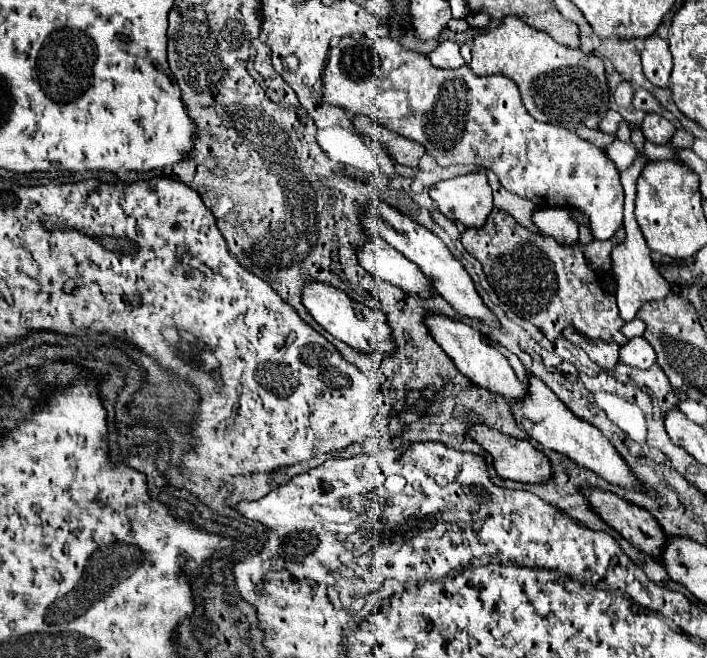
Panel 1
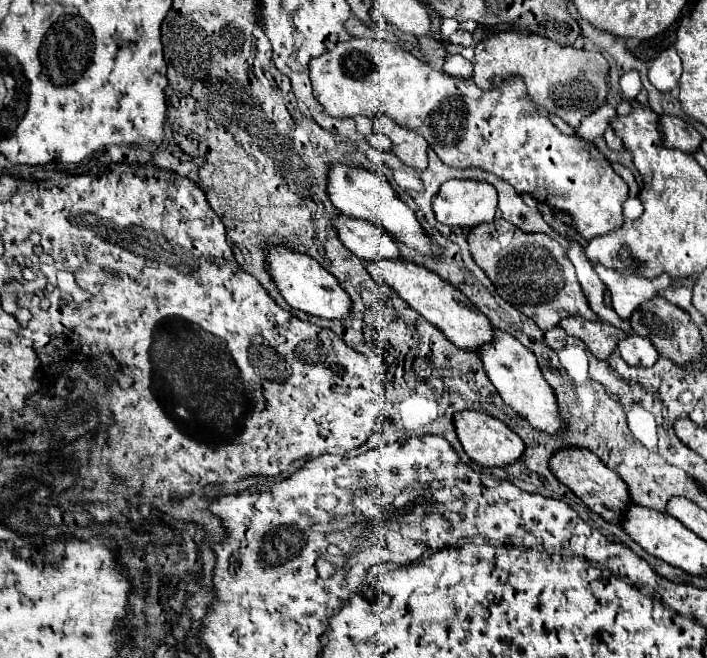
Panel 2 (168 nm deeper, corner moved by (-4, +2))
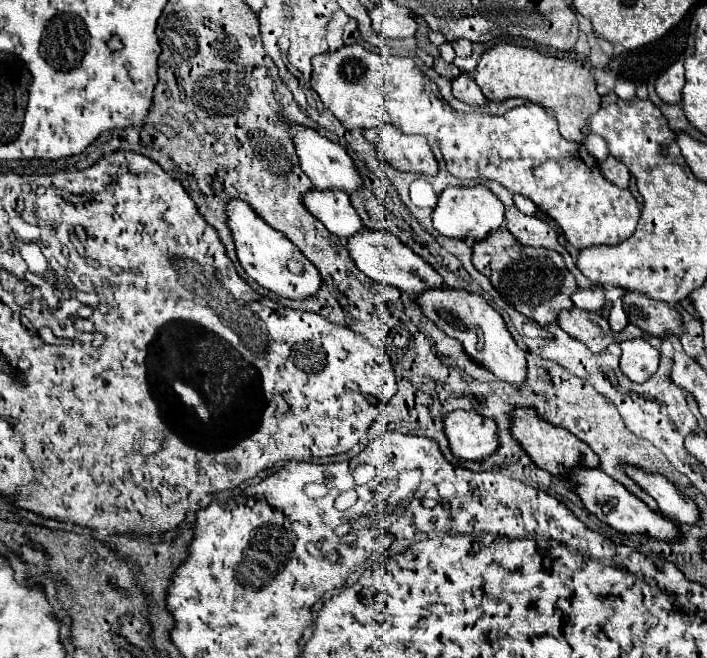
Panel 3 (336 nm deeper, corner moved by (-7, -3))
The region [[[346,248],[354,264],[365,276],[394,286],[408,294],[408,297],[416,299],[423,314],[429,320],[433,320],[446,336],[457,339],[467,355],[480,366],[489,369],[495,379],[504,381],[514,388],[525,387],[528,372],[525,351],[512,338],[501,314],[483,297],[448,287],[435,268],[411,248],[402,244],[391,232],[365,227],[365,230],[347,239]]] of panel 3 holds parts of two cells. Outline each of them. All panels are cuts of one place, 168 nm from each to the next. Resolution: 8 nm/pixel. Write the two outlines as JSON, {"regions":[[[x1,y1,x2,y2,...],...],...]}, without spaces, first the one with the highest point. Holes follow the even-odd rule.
{"regions":[[[365,227,365,230,347,239,346,248,348,248,354,264,365,276,382,284,394,286,394,288,408,294,408,297,413,297,413,299,421,296,421,293,427,290,446,289,447,287,446,281,435,268,425,262,423,257,421,258,411,248,402,244,399,238,391,232,371,230]],[[446,287,430,289,416,297,423,314,433,320,446,336,457,339,472,360,489,369,493,377,521,389,527,383,528,361,525,351,517,345,501,314,477,294]]]}

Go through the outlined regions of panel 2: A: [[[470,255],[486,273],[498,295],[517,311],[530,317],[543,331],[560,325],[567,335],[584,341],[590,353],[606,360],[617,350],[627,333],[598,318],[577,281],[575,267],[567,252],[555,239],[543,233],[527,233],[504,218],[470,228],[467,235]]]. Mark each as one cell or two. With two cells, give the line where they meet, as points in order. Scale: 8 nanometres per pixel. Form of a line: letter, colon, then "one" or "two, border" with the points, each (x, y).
A: two, border (598, 318), (588, 319), (579, 315), (566, 316), (559, 324)

